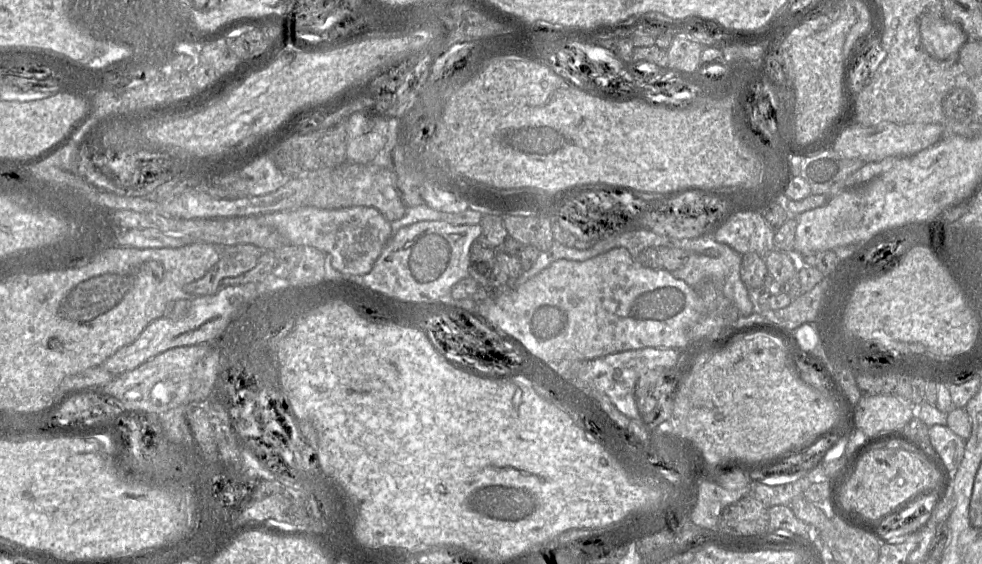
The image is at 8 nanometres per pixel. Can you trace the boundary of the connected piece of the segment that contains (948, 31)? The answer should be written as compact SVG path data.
M924 15L921 19L921 38L925 50L938 60L952 59L962 50L966 41L965 32L951 21L935 15Z

